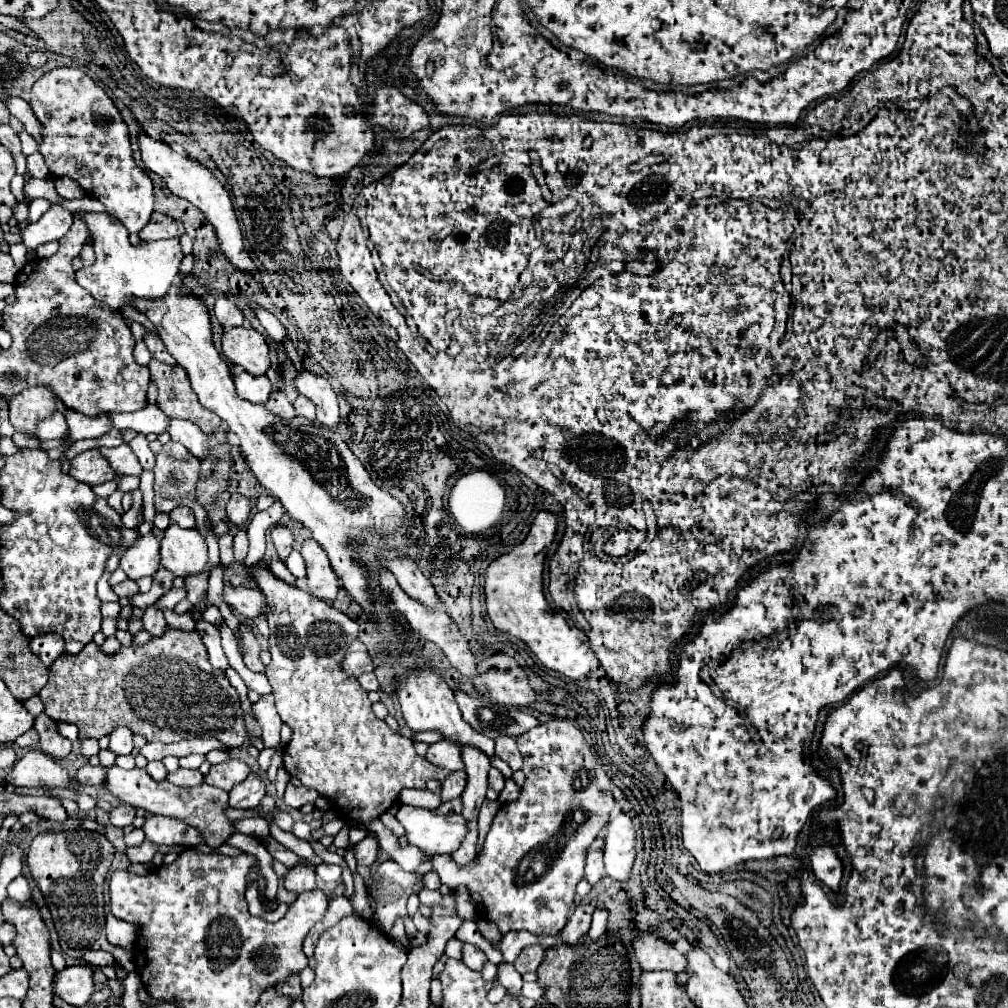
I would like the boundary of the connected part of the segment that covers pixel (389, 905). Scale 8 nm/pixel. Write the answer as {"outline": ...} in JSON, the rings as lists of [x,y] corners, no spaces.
{"outline":[[[384,861],[378,865],[374,875],[368,879],[368,889],[376,901],[374,923],[386,933],[390,931],[396,917],[406,917],[406,899],[414,893],[416,881],[422,881],[426,889],[440,889],[436,871],[418,875],[404,871],[396,861]]]}

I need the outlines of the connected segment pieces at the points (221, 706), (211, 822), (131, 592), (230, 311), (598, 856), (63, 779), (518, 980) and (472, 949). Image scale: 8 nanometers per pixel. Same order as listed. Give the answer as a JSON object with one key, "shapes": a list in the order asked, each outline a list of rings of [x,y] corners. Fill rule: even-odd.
{"shapes":[[[[168,629],[162,637],[152,637],[146,645],[122,647],[114,655],[104,655],[96,643],[88,643],[76,655],[64,653],[58,657],[48,671],[48,683],[38,693],[44,703],[44,713],[54,721],[74,723],[80,741],[100,739],[116,727],[128,727],[132,733],[160,743],[176,743],[180,739],[218,739],[228,749],[234,749],[248,739],[238,691],[230,685],[224,671],[210,665],[208,651],[198,631]],[[180,663],[186,665],[186,671],[180,669]]],[[[106,767],[106,777],[104,777],[104,787],[124,803],[136,807],[136,809],[146,809],[148,813],[158,813],[158,815],[168,815],[168,817],[178,817],[186,821],[188,825],[194,825],[202,831],[206,837],[206,845],[210,847],[220,847],[226,843],[226,839],[232,833],[230,819],[226,819],[224,809],[228,807],[228,795],[226,791],[212,787],[212,785],[198,785],[198,787],[176,787],[168,781],[154,781],[144,769],[130,769],[124,771],[120,767]]],[[[130,579],[122,581],[120,585],[116,585],[116,587],[112,587],[112,589],[114,589],[114,593],[116,593],[118,597],[124,597],[124,599],[130,599],[130,597],[134,597],[134,595],[140,593],[136,581],[130,581]]],[[[218,297],[214,303],[214,315],[222,327],[238,327],[244,323],[244,313],[230,297]]],[[[598,837],[586,855],[586,879],[596,885],[602,877],[604,877],[604,861],[602,861],[602,853],[604,853],[604,839]]],[[[30,749],[22,755],[22,759],[12,767],[12,771],[4,779],[4,787],[44,787],[44,785],[58,785],[70,787],[70,777],[66,769],[50,759],[40,749]]],[[[502,963],[497,966],[498,978],[494,985],[502,985],[506,987],[508,993],[514,993],[518,995],[520,989],[522,989],[522,977],[520,973],[516,971],[515,967],[511,963]]],[[[466,943],[464,949],[462,949],[462,961],[464,961],[472,971],[482,971],[488,959],[486,959],[486,955],[484,955],[476,945]]]]}

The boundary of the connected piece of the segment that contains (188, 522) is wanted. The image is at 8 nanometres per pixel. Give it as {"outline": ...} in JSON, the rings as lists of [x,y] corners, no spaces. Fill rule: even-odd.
{"outline":[[[174,509],[174,513],[170,513],[170,519],[172,523],[180,525],[180,527],[186,527],[186,529],[194,529],[196,527],[196,517],[192,513],[192,509]]]}

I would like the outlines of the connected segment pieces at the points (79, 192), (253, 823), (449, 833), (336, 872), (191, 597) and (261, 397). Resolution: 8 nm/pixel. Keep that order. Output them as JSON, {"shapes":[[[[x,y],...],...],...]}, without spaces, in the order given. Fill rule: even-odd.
{"shapes":[[[[54,177],[54,187],[56,187],[56,193],[64,199],[72,199],[72,197],[80,199],[86,195],[86,191],[80,185],[76,185],[76,181],[70,177]]],[[[262,817],[234,820],[232,821],[232,827],[234,827],[237,832],[247,835],[256,834],[259,838],[265,838],[269,835],[269,825]]],[[[402,805],[400,811],[396,813],[396,819],[406,829],[408,843],[424,849],[424,853],[428,853],[428,855],[454,853],[468,833],[468,821],[462,815],[432,815],[428,809]]],[[[320,863],[316,867],[316,875],[322,879],[322,881],[340,881],[340,875],[342,875],[342,869],[338,865],[330,865],[330,863]]],[[[202,571],[198,575],[186,577],[186,591],[188,591],[188,601],[192,605],[198,605],[208,589],[208,571]]],[[[236,371],[234,383],[236,383],[238,395],[246,401],[252,401],[252,403],[266,403],[270,397],[270,391],[272,391],[270,379],[266,375],[254,377],[248,371]]]]}

